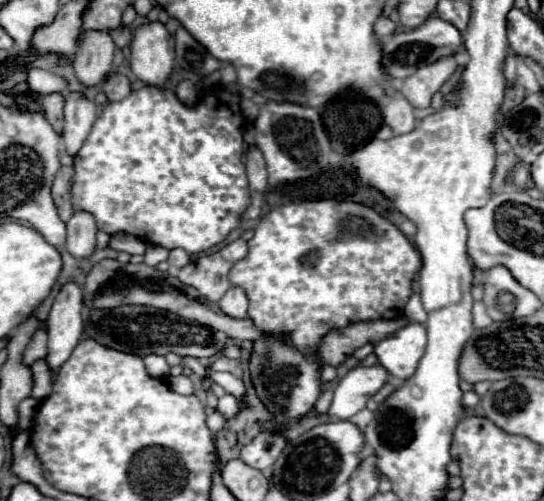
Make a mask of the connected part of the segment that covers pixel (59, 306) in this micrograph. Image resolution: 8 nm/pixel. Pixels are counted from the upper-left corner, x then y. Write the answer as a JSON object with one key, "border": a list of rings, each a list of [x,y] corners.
{"border":[[[68,281],[60,287],[58,295],[54,297],[52,309],[56,317],[48,317],[48,365],[58,371],[62,363],[70,357],[72,349],[82,339],[82,291],[80,285]]]}

